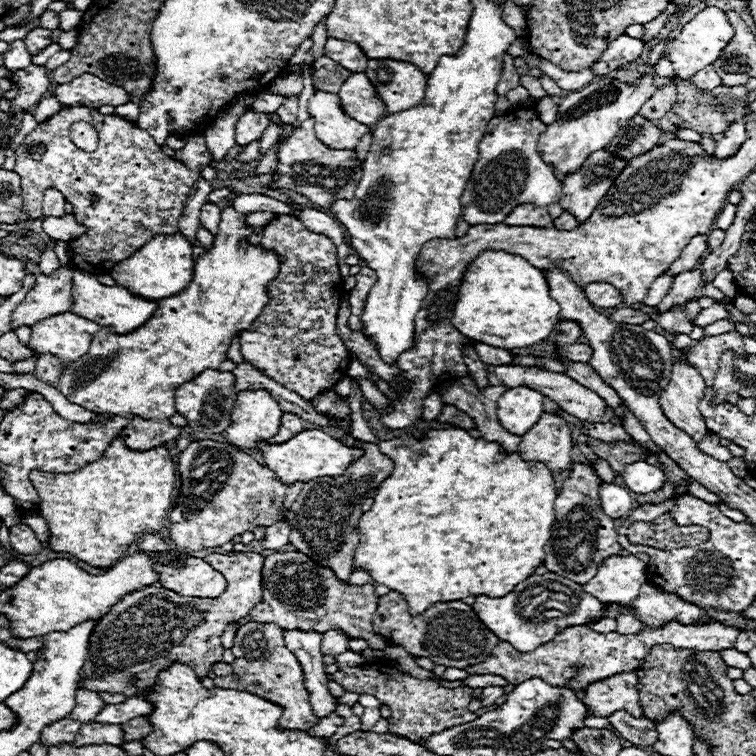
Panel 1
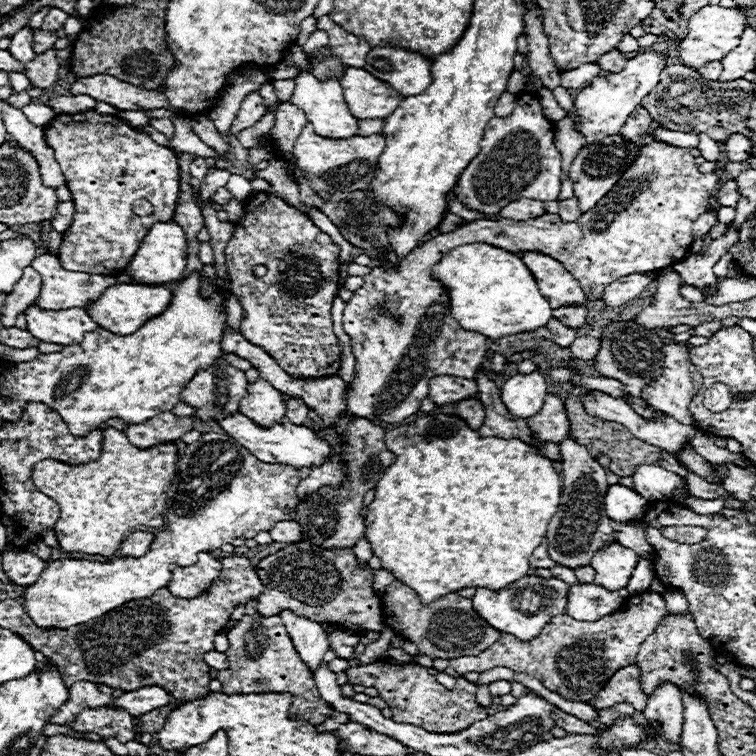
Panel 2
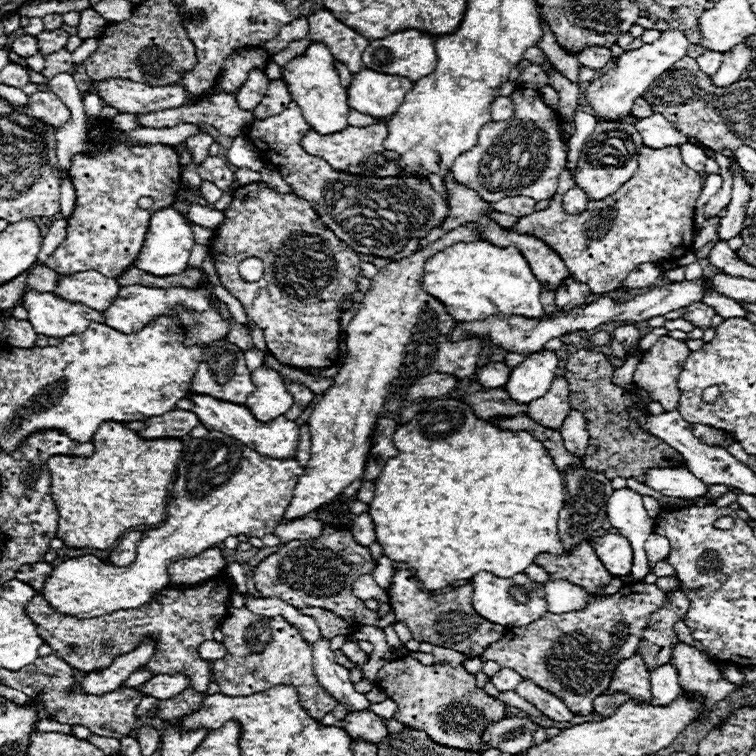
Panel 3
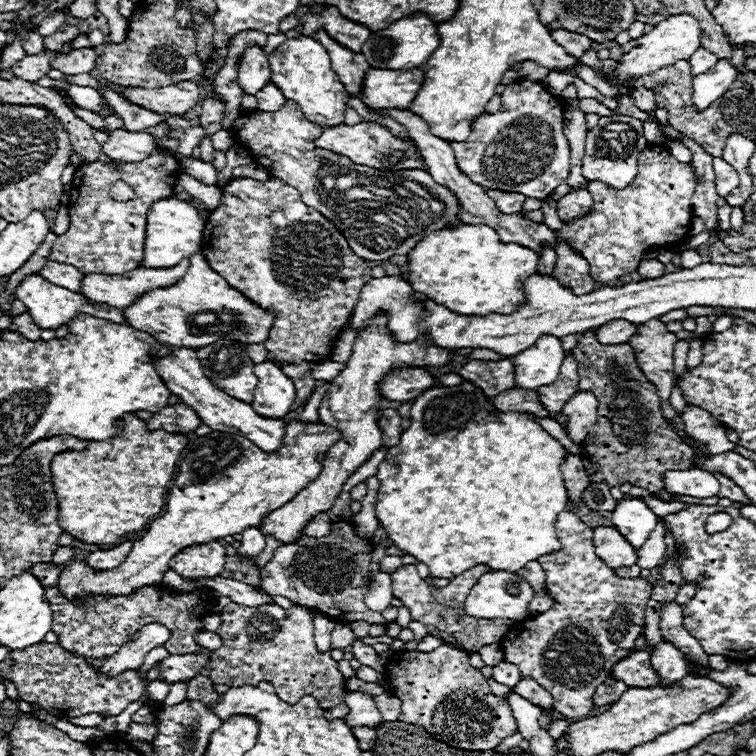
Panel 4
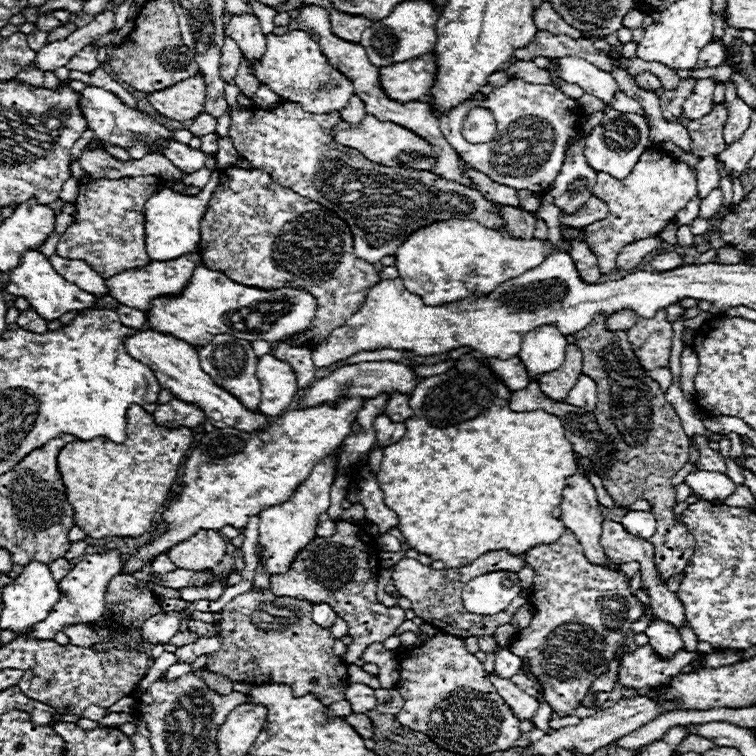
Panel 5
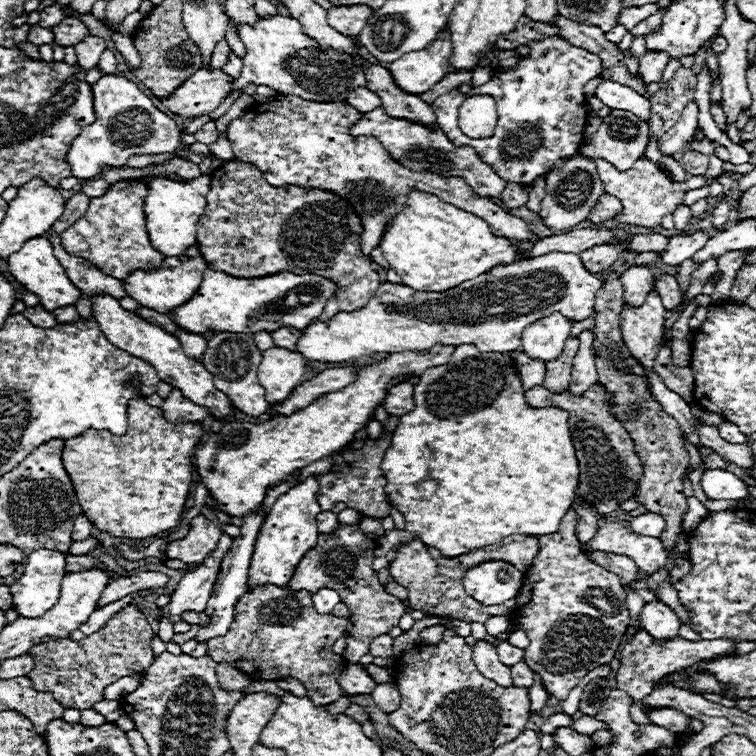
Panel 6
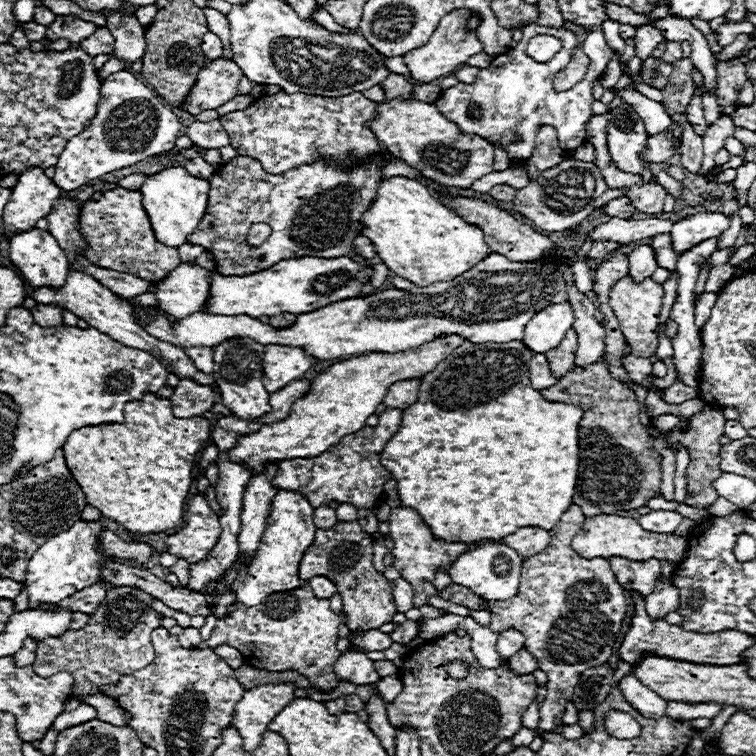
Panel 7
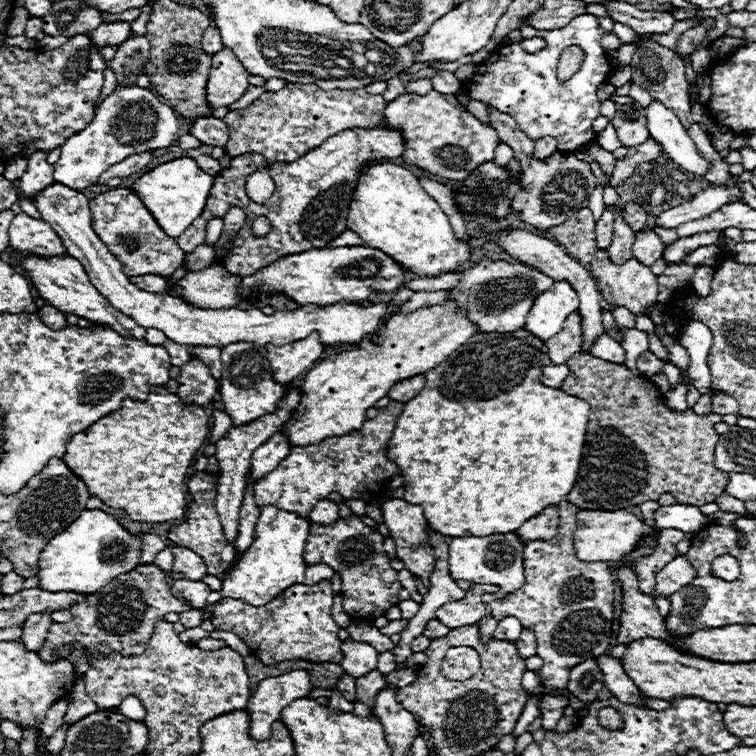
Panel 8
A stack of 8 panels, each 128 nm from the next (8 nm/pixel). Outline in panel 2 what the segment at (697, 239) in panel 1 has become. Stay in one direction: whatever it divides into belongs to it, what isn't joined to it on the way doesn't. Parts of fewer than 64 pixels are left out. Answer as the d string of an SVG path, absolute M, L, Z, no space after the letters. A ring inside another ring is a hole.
M716 210L712 212L706 212L700 220L696 220L696 224L692 226L692 238L706 238L708 236L708 230L716 224Z

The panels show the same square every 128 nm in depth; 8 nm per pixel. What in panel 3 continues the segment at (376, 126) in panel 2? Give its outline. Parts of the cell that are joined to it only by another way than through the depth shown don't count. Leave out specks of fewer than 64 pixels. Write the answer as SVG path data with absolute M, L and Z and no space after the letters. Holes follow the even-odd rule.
M350 110L350 112L348 112L348 122L350 122L350 126L364 128L364 126L372 126L372 124L376 124L378 120L374 120L372 116L366 116L366 114L358 114L356 110Z

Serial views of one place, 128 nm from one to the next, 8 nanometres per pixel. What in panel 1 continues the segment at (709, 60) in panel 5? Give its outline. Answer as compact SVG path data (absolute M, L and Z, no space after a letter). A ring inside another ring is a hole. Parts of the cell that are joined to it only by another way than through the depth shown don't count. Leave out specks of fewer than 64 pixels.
M710 64L708 68L700 70L696 76L692 76L690 82L692 82L696 88L704 90L704 92L712 92L716 86L722 84L722 80L720 80L720 76L716 74L716 68L714 68L712 64Z

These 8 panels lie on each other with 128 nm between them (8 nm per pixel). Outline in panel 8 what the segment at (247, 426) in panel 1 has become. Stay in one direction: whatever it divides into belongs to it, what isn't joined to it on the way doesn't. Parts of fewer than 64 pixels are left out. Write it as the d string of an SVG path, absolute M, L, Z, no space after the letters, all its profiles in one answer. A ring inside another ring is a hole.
M316 332L304 340L298 340L286 346L268 344L266 350L268 350L274 382L278 384L290 384L292 378L306 374L312 368L312 364L320 360L320 354L324 352Z

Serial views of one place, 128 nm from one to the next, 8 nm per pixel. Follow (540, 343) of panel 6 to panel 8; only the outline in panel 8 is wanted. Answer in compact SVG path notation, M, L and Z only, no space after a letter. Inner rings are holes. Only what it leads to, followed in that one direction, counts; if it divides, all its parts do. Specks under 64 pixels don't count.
M556 282L548 292L542 292L532 312L528 312L526 328L542 342L556 336L564 320L578 310L578 296L566 282Z

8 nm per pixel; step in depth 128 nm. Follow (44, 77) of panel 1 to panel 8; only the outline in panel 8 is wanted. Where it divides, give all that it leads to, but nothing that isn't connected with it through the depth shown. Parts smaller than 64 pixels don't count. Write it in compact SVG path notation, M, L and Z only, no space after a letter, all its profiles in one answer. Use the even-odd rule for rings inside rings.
M114 22L114 24L100 24L96 32L90 32L90 40L96 46L118 46L122 44L130 34L130 24L128 22Z

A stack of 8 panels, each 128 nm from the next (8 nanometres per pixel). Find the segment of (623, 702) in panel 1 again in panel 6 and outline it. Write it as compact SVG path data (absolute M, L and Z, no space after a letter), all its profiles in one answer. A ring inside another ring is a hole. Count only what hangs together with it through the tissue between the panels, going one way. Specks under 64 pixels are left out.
M640 630L628 644L624 644L624 648L620 652L620 658L618 658L620 668L618 668L618 676L616 676L616 686L620 690L624 690L628 696L632 696L633 702L637 704L644 696L648 696L648 692L652 692L656 688L656 684L660 684L672 672L678 672L678 670L682 670L694 662L700 662L700 660L722 658L722 656L730 654L732 650L734 650L732 640L690 642L690 640L676 636L676 640L658 642L658 640L652 640L652 636L648 636L648 632Z

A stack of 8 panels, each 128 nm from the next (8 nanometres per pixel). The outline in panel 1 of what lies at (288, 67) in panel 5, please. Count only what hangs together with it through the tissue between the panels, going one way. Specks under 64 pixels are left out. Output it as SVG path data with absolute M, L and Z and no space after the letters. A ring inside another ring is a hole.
M314 92L308 102L308 112L316 120L316 138L334 150L354 150L360 138L370 132L368 126L358 124L342 112L338 94ZM261 93L253 101L251 109L255 112L263 112L266 114L275 113L277 108L284 102L284 98L282 95Z

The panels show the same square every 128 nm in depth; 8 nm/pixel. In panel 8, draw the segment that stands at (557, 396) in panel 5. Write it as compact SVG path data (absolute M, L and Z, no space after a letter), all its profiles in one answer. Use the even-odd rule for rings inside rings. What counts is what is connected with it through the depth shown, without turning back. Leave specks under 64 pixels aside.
M574 312L572 316L568 316L568 320L564 322L564 328L552 338L548 340L546 348L548 348L548 356L552 360L552 364L566 364L568 358L572 358L576 352L582 350L582 326L580 326L580 314Z

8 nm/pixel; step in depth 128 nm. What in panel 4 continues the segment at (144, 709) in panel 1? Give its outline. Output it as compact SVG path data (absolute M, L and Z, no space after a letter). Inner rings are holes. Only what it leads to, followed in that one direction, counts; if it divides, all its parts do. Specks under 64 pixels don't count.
M208 652L188 654L188 656L168 656L160 664L158 680L166 680L168 684L176 684L180 680L190 680L200 674L202 666L208 662Z

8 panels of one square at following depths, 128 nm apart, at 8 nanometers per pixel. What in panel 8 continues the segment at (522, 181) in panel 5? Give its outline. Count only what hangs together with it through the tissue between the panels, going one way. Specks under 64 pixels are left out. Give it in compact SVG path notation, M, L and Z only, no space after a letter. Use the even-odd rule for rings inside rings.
M584 14L576 16L572 24L560 30L536 30L532 26L522 26L522 38L540 36L548 42L548 48L536 54L528 54L526 50L522 50L520 42L500 46L492 52L492 56L488 56L488 60L484 60L484 64L478 66L476 74L466 82L464 88L472 100L486 102L502 114L512 116L518 128L530 140L554 136L560 150L574 152L578 146L584 146L596 138L592 132L592 122L596 120L596 116L600 116L600 100L596 96L596 90L608 80L610 74L608 54L600 40L604 34L612 32L612 24L614 22L610 18ZM574 44L578 44L586 52L584 64L568 82L558 82L556 62L562 50Z

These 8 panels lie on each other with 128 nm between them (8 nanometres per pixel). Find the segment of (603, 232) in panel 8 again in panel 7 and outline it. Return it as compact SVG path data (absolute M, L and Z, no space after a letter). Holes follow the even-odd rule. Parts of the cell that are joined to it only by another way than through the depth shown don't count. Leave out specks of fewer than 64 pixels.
M594 242L592 244L592 248L590 248L590 252L588 252L588 258L590 260L604 260L610 252L614 252L614 250L618 250L620 246L616 244L616 242Z

